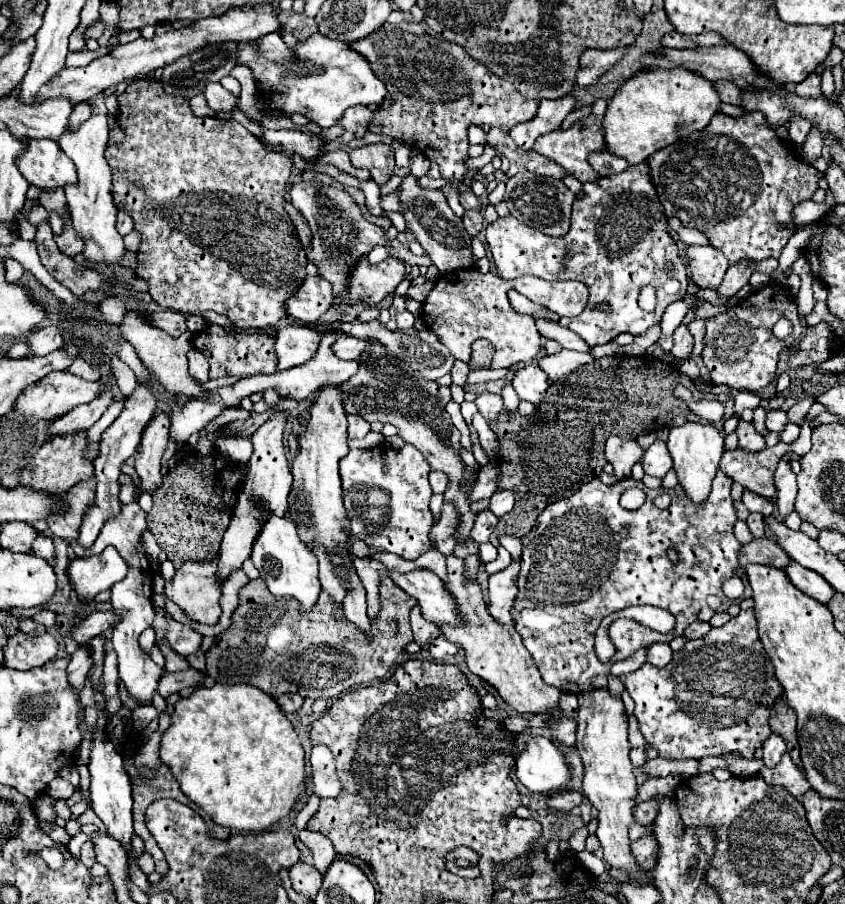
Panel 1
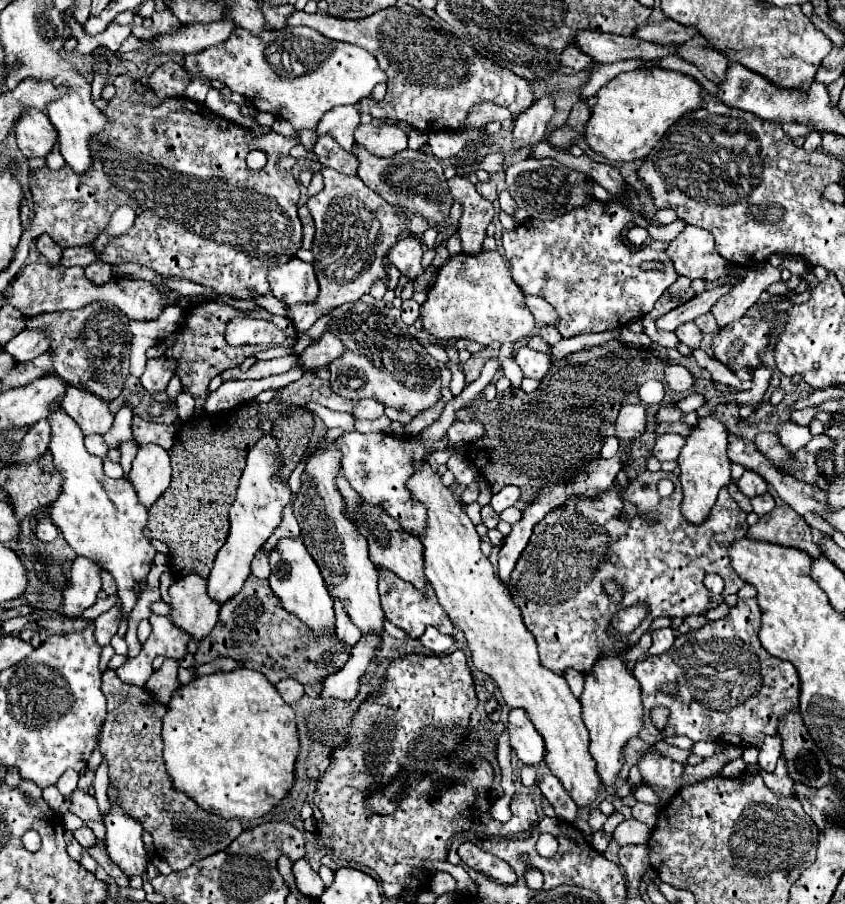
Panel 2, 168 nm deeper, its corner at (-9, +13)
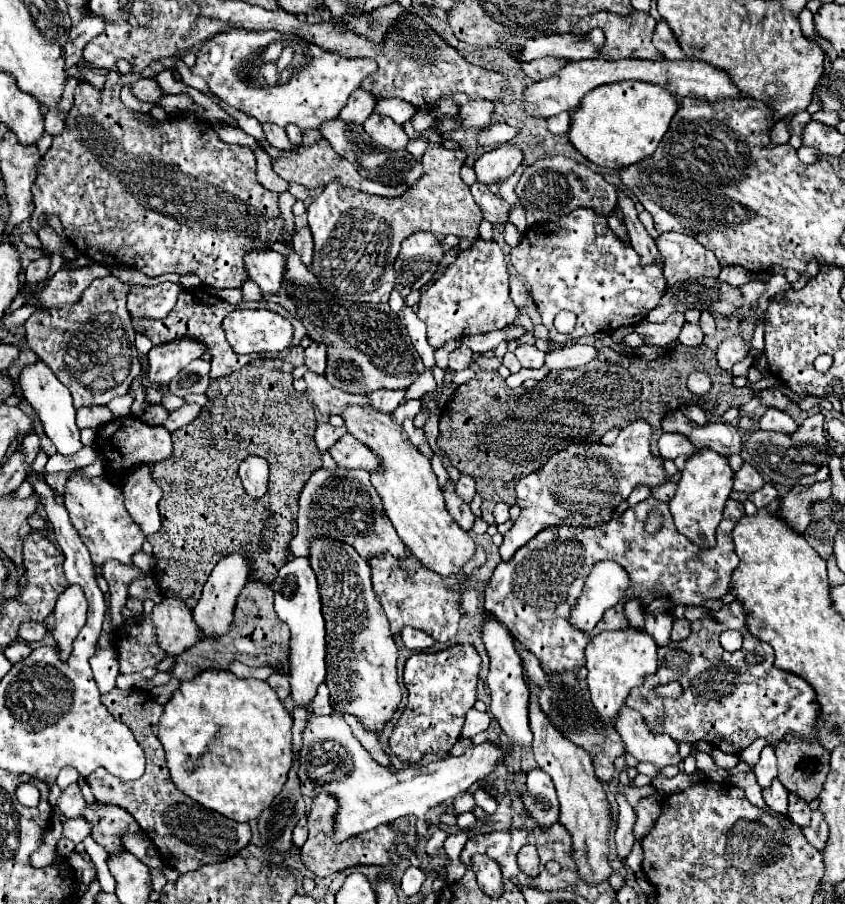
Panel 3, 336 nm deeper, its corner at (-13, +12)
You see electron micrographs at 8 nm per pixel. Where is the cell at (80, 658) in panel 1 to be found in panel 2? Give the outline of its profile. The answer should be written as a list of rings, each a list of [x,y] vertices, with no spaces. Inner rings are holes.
[[[113,606],[111,610],[107,610],[105,614],[101,614],[97,620],[95,620],[95,642],[99,646],[107,646],[109,640],[115,636],[117,632],[117,626],[119,626],[119,620],[121,620],[121,612],[117,606]]]

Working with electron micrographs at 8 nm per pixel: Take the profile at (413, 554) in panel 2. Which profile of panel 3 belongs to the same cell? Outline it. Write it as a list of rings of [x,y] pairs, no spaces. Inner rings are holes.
[[[317,469],[305,483],[299,495],[299,515],[297,515],[297,535],[291,541],[291,553],[295,557],[309,557],[311,539],[327,537],[341,543],[353,545],[353,549],[363,557],[373,557],[381,551],[389,551],[395,557],[405,555],[405,545],[395,533],[391,521],[383,513],[383,505],[375,489],[371,489],[369,473],[361,469]]]

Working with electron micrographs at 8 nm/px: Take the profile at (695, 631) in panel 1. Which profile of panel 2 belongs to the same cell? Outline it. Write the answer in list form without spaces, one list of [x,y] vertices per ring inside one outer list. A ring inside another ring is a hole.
[[[697,614],[697,616],[689,616],[689,618],[685,618],[683,620],[683,624],[679,626],[679,632],[681,634],[687,634],[687,632],[691,632],[691,630],[699,630],[701,626],[705,626],[709,620],[703,616],[703,614]]]

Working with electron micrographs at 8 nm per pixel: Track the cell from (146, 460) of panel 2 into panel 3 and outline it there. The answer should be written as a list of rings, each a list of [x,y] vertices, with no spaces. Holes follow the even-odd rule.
[[[151,465],[135,467],[127,475],[121,491],[125,495],[125,509],[131,519],[141,527],[141,531],[145,535],[157,533],[161,529],[157,503],[163,497],[163,491],[153,481]]]

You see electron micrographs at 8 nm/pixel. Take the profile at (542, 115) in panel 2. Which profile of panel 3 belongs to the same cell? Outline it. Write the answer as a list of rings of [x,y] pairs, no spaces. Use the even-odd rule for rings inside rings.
[[[505,143],[475,159],[477,181],[483,185],[499,183],[499,181],[507,179],[509,175],[513,175],[515,169],[521,165],[521,161],[523,161],[521,149]]]

